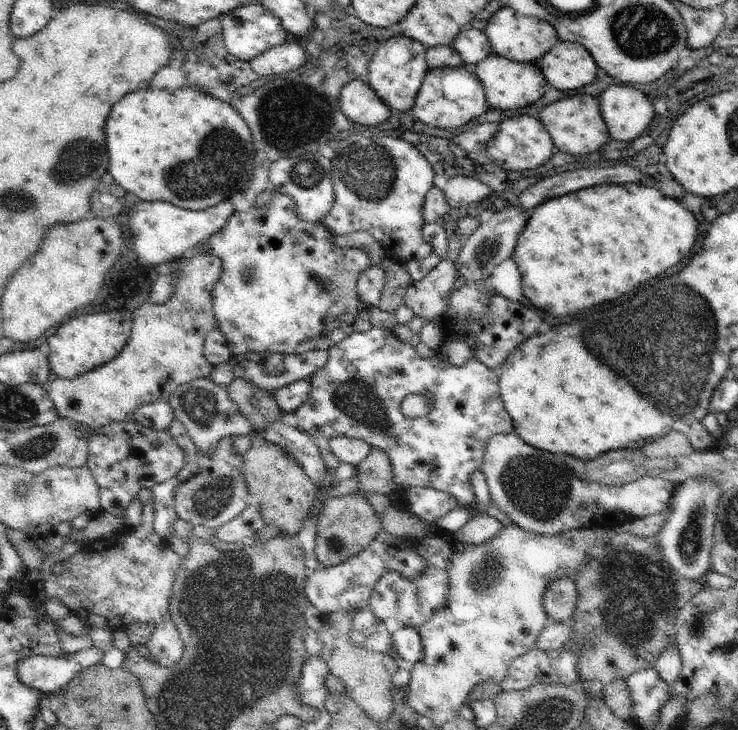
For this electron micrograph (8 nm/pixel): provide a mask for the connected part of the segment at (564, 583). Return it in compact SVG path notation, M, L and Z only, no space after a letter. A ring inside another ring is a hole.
M564 576L550 582L542 598L546 615L552 618L554 623L572 621L577 606L578 592L575 582L570 577Z

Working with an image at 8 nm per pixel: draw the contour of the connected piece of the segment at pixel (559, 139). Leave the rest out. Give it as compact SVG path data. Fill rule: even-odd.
M591 95L570 96L542 108L538 120L552 138L554 150L570 154L592 154L608 142L609 134L600 114L599 98Z

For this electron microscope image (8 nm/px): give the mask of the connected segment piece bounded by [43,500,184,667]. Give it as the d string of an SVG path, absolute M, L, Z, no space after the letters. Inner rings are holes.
M150 500L140 507L136 528L124 528L108 539L82 546L67 560L56 563L44 584L43 594L45 598L60 600L86 627L100 627L113 633L132 622L154 622L156 630L145 645L158 665L170 667L180 662L184 654L184 642L172 620L169 604L181 557L156 533L153 505Z

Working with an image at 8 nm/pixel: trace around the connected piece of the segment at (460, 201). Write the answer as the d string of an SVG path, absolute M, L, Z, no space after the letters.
M457 175L444 184L443 194L455 214L463 213L470 204L489 198L492 190L480 180Z

